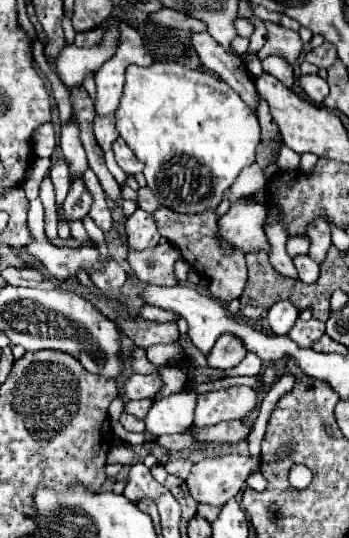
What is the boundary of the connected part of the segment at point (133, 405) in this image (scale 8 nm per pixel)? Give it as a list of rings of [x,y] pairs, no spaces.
[[[135,400],[135,402],[127,402],[125,404],[125,412],[129,412],[129,414],[133,414],[133,416],[137,416],[137,418],[145,418],[147,416],[147,410],[151,408],[151,404],[153,404],[153,400]]]

